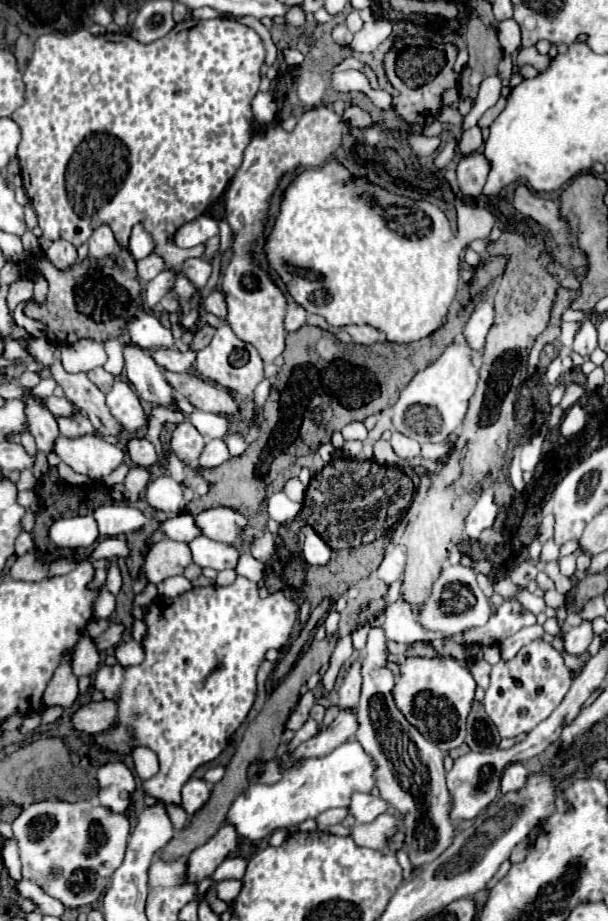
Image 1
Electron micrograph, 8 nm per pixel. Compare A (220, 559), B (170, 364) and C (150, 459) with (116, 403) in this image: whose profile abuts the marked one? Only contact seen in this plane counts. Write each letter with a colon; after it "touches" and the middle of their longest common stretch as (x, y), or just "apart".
A: apart
B: apart
C: touches (127, 437)

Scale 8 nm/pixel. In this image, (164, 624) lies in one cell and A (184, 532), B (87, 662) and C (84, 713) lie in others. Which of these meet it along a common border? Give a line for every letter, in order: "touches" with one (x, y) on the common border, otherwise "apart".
A: apart
B: touches (96, 669)
C: touches (116, 717)

